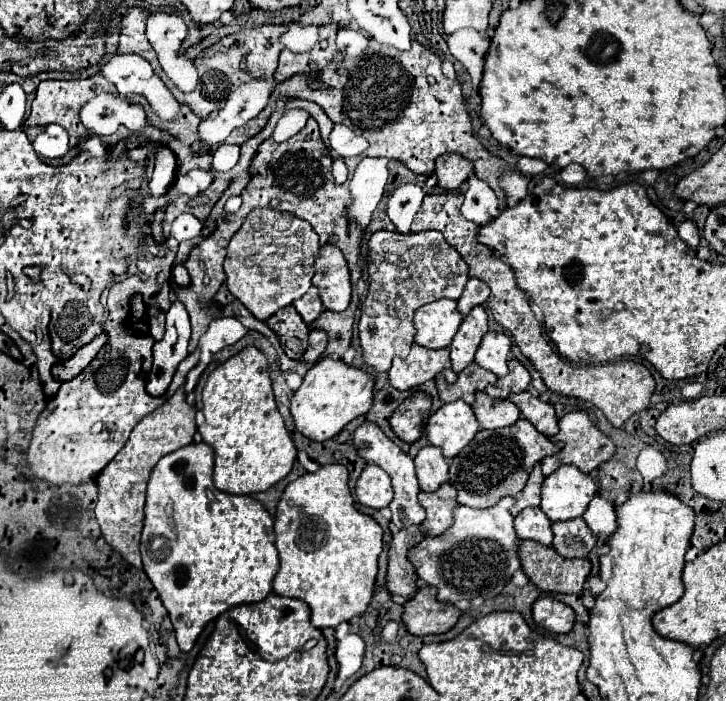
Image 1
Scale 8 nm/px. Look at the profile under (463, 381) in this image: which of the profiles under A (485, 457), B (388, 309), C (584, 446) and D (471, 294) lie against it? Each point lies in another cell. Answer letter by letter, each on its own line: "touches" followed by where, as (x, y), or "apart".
A: apart
B: apart
C: apart
D: apart

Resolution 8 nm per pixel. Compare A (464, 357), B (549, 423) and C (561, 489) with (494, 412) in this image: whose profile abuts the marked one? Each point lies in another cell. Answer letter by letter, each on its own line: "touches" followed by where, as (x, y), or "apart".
A: apart
B: touches (515, 405)
C: apart

